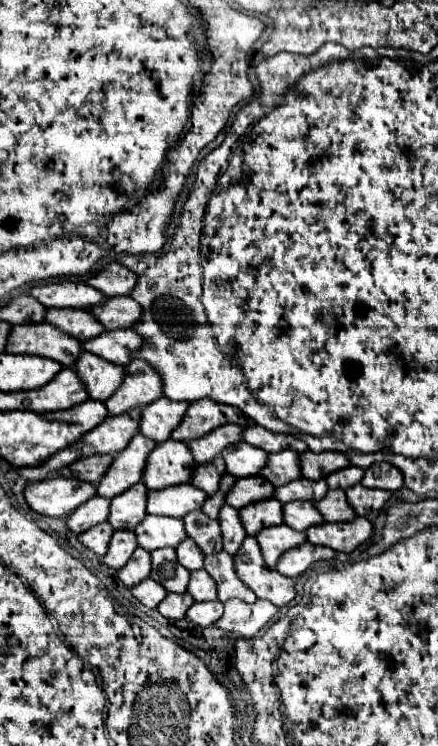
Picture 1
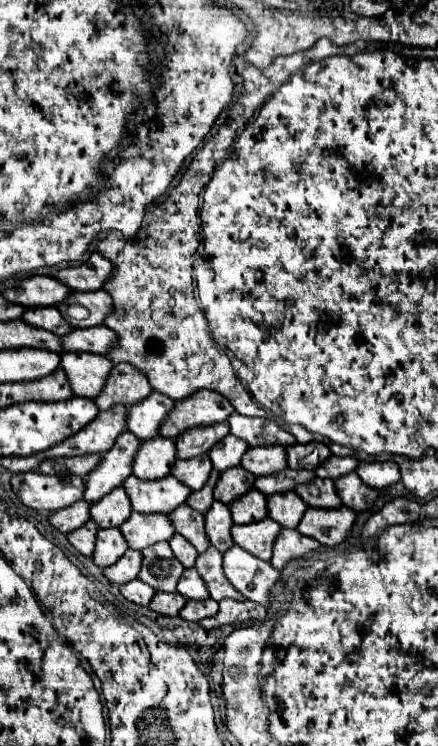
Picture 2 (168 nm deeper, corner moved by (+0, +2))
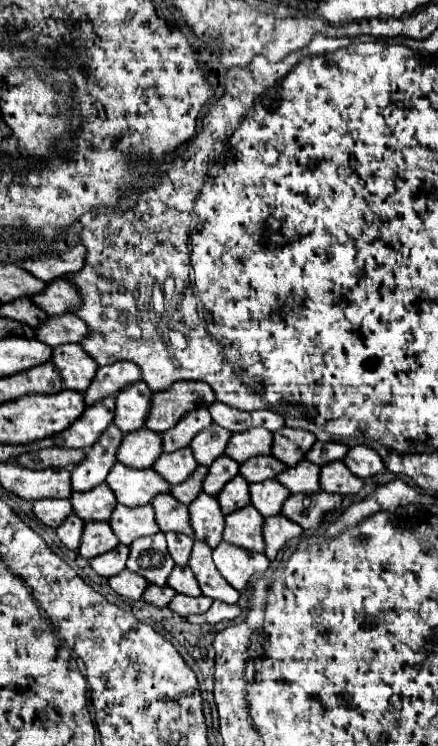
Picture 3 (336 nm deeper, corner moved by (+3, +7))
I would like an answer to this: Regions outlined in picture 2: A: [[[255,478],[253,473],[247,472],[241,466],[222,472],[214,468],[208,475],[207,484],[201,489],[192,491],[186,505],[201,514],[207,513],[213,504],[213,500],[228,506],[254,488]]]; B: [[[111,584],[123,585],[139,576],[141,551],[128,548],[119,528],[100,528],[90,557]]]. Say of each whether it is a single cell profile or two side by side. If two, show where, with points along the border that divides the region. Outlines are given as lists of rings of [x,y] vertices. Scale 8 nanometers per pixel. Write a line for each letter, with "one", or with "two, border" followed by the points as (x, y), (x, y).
A: two, border (220, 472), (212, 490), (214, 499)
B: two, border (127, 547), (115, 562), (102, 570)

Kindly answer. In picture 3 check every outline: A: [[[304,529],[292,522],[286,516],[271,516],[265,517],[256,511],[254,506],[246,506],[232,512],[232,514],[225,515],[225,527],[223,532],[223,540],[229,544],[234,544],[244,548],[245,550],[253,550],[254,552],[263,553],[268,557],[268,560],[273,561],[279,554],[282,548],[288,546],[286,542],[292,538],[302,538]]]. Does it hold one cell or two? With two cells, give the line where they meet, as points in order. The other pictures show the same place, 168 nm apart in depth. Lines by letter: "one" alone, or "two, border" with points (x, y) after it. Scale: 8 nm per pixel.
A: two, border (265, 517), (262, 527), (265, 544), (263, 552)

